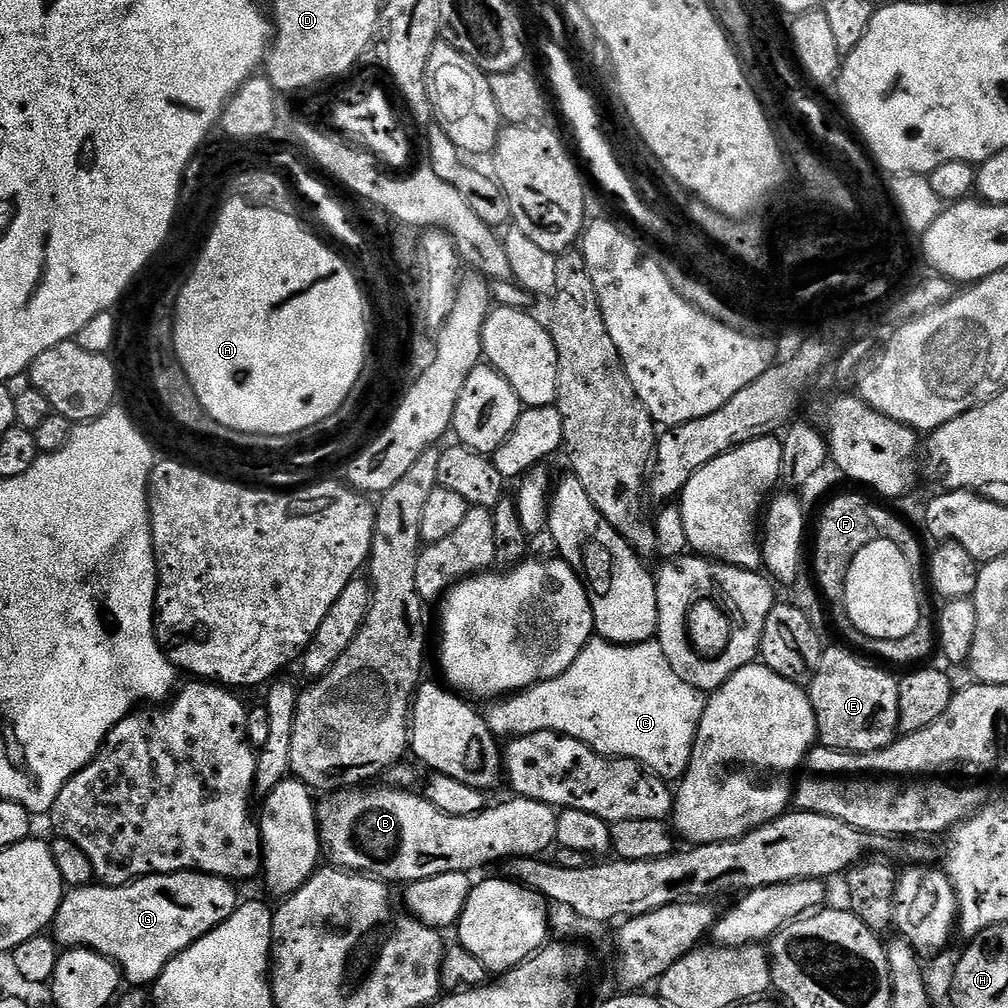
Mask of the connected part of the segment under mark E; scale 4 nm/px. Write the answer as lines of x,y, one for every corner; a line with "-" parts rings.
825,647
821,651
820,665
816,667
810,687
807,689
807,694
814,706
816,735
823,747
836,748
840,752
877,752
887,748
893,740
897,739
900,726
900,711
898,710
900,685
897,677
895,675
892,677
887,672
887,670
889,671
887,667
877,666
875,663
861,658
855,651
844,648

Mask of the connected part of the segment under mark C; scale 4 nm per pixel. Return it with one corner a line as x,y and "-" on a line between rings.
593,638
580,649
578,658
574,658
574,662
565,672
558,674
553,680
542,680
539,684
534,684
527,690
521,690
515,694
508,694
503,698
493,699
491,703
489,703
492,705
486,710
483,709
482,715
484,721
488,723
488,728
492,731
492,735
497,738
529,736
535,732
557,732
563,736
574,738
586,746
590,746
596,752
600,752
604,756
623,758
625,760
637,760
637,762
643,764
648,771
659,776
661,780
665,782
676,782
679,781
684,771
690,766
692,747
696,741
696,731
698,730
700,719
704,713
705,703
705,693
701,692
699,688
695,688
693,684
682,682
682,678
678,678
678,674
674,674
674,666
670,666
670,662
666,658
666,654
662,650
662,646
659,642
649,642
647,644
611,644
609,640

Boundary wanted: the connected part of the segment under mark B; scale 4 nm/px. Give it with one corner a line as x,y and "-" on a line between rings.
368,786
363,790
340,790
324,798
324,801
319,801
316,823
320,825
322,852
327,859
328,856
332,859
329,861
335,867
374,876
385,882
411,882
449,874
451,871
472,874
475,868
484,868
487,864
499,865
511,860
513,856
543,857
544,851
556,844
558,812
546,802
511,798
505,804
493,803
478,814
458,818
454,814
442,814
442,810
425,800
423,795
416,793
415,796
415,791
395,786
372,787
376,786

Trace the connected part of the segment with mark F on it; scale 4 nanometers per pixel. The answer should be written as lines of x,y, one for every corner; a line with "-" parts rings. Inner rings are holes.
836,496
821,510
820,521
816,524
816,549
812,552
812,564
816,567
816,580
820,583
821,594
832,603
832,620
836,623
837,630
849,640
847,643
851,645
853,649
859,650
861,653
869,652
869,654
864,654
867,654
869,657
877,656
877,658
872,658
880,662
887,662
889,665
912,664
908,666
916,666
921,662
927,661
924,659
926,659
931,652
934,652
938,644
937,637
934,635
933,613
931,616
928,610
921,611
920,617
918,618
918,626
914,631
906,638
898,638
897,640
870,638
866,634
862,634
862,630
858,630
854,626
854,622
850,622
850,618
846,614
846,606
844,605
844,573
850,570
850,562
852,561
852,557
858,554
858,550
862,546
866,546
871,540
877,539
878,536
874,522
870,522
870,510
868,506
869,501
867,499
863,500
860,496

